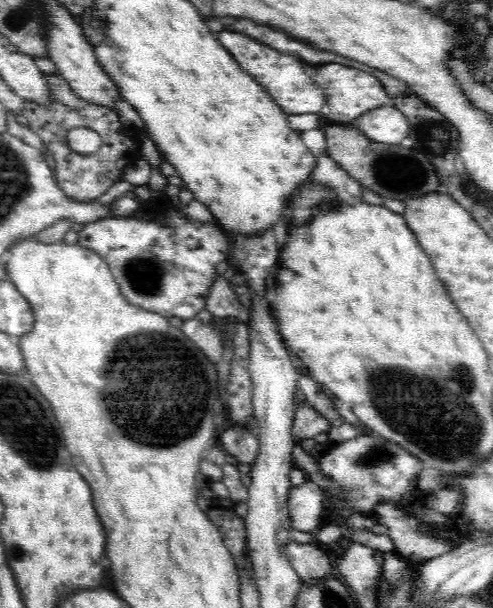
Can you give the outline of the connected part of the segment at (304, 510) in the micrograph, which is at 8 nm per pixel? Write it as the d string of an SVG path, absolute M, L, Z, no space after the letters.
M307 481L289 493L289 520L293 529L311 532L321 524L321 511L328 504L328 491Z

